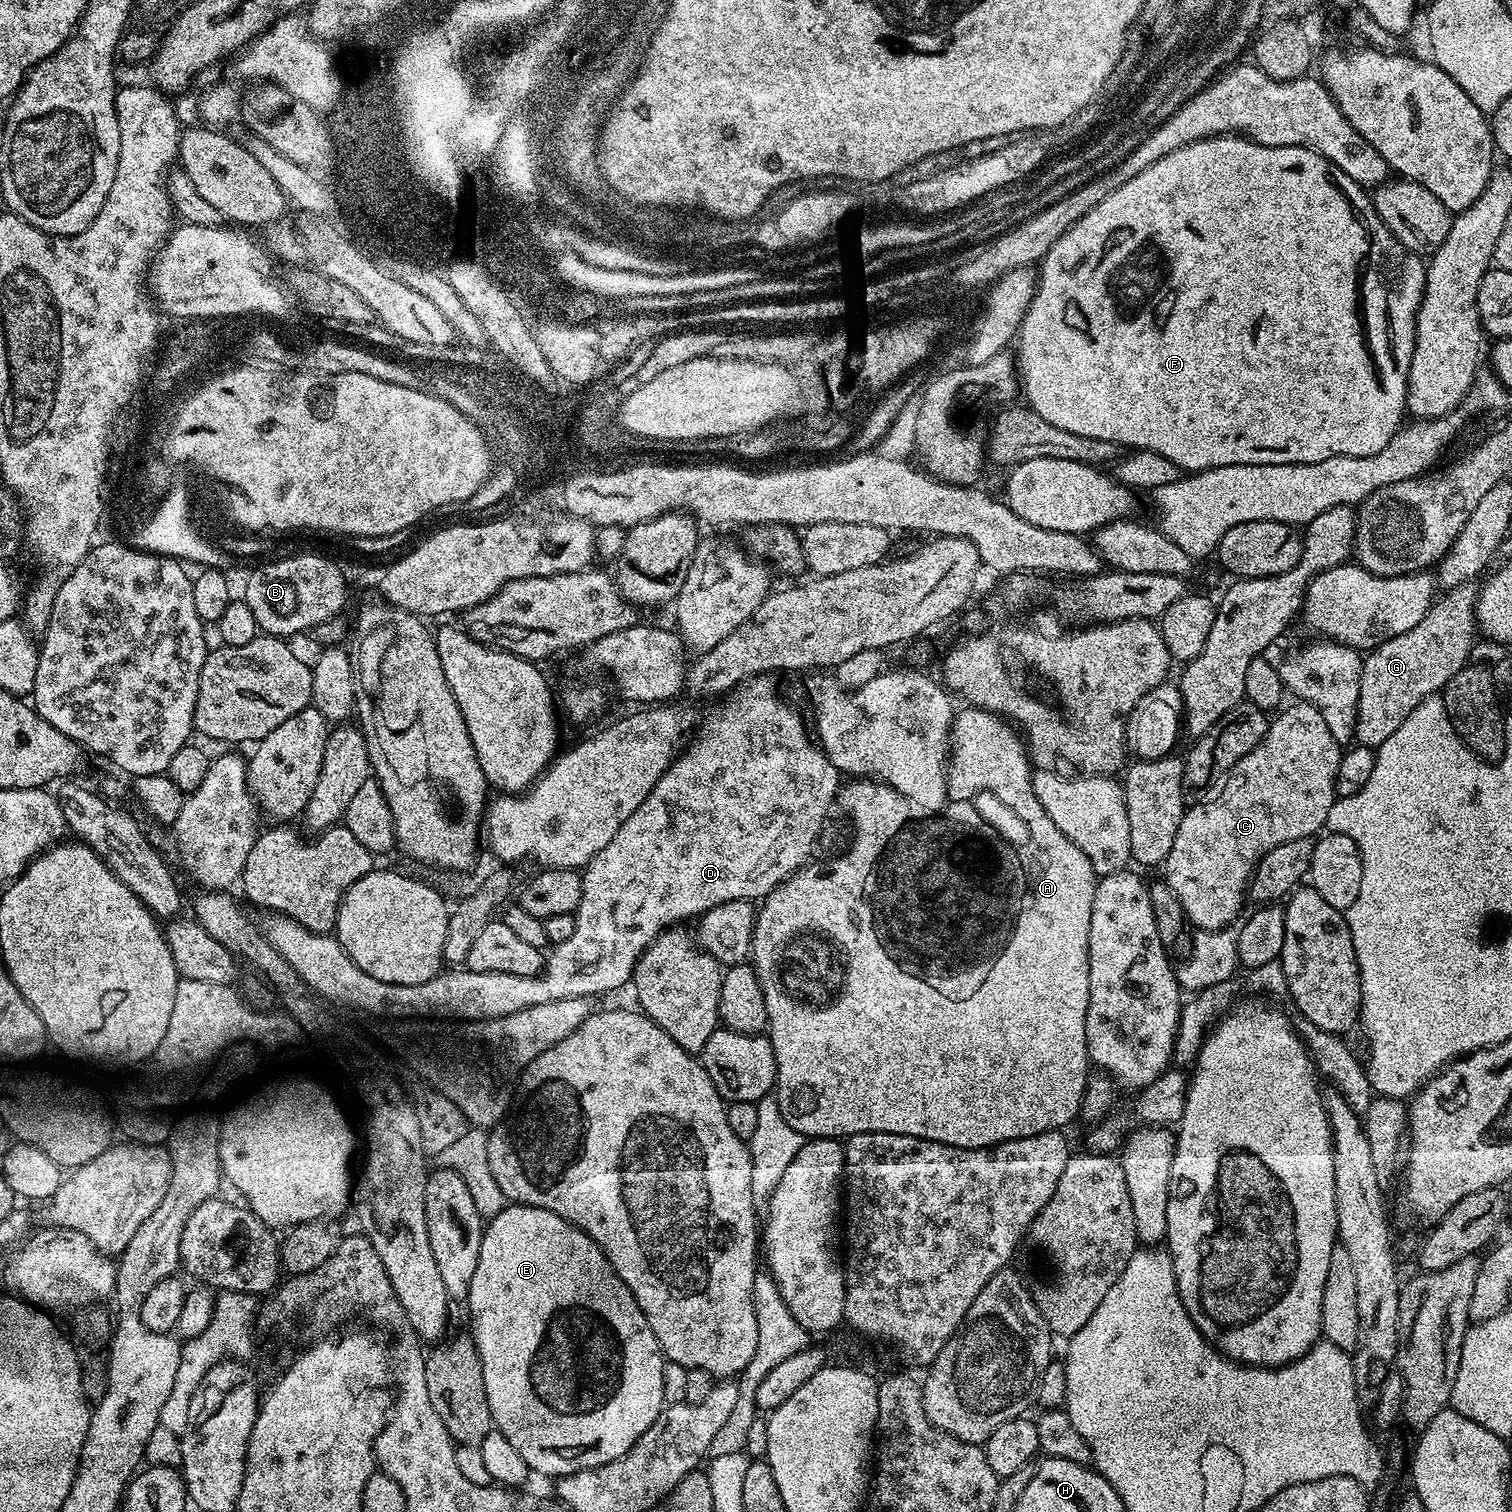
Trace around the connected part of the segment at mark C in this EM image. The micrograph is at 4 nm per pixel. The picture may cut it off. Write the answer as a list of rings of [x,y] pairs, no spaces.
[[[1292,702],[1292,705],[1290,704],[1275,713],[1275,716],[1277,715],[1276,720],[1274,716],[1274,719],[1268,725],[1262,742],[1258,742],[1258,746],[1254,746],[1254,750],[1250,750],[1250,754],[1246,754],[1246,758],[1238,761],[1228,771],[1227,776],[1223,777],[1222,783],[1219,785],[1219,788],[1221,787],[1220,793],[1217,796],[1212,796],[1209,800],[1204,800],[1201,804],[1194,805],[1193,808],[1191,805],[1184,809],[1184,817],[1178,826],[1178,834],[1174,838],[1174,846],[1170,846],[1168,859],[1162,865],[1162,871],[1164,871],[1162,872],[1162,879],[1168,883],[1170,890],[1174,890],[1178,902],[1182,902],[1182,910],[1187,914],[1189,925],[1193,929],[1218,931],[1220,928],[1225,928],[1235,921],[1240,916],[1238,915],[1240,907],[1246,904],[1248,882],[1252,879],[1252,871],[1256,869],[1256,863],[1270,850],[1274,850],[1274,846],[1278,846],[1282,842],[1290,842],[1294,838],[1315,837],[1317,835],[1316,831],[1319,828],[1323,829],[1328,823],[1330,806],[1338,799],[1336,794],[1336,775],[1340,765],[1342,745],[1336,741],[1334,734],[1330,734],[1330,726],[1326,726],[1326,720],[1322,718],[1322,714],[1318,714],[1318,710],[1313,704],[1305,704],[1303,702]]]

